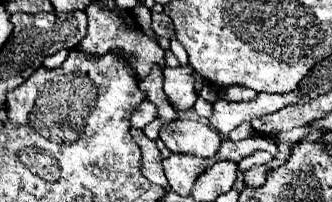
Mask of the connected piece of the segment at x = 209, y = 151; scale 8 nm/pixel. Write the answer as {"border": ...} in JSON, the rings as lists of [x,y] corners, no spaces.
{"border":[[[177,120],[161,128],[161,140],[171,152],[215,158],[221,146],[221,136],[215,128],[197,120]]]}

